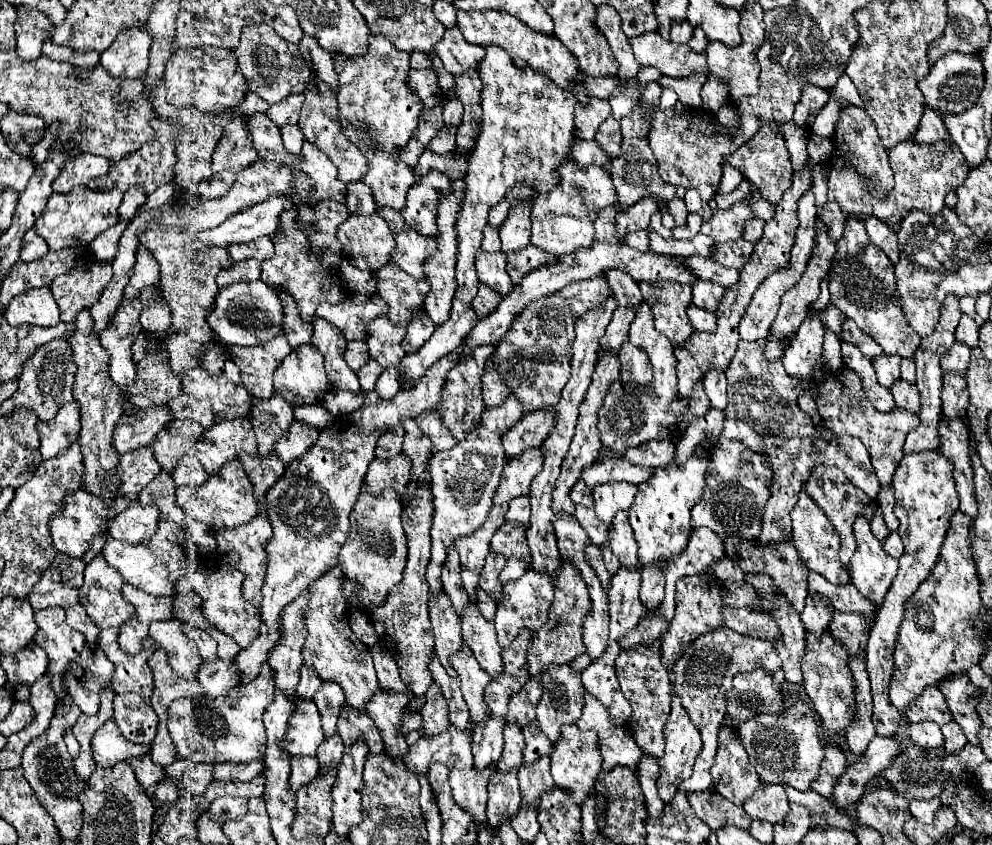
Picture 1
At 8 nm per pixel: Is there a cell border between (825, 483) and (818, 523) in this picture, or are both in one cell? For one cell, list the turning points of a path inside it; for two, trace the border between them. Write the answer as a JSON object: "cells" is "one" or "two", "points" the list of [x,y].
{"cells":"two","points":[[803,487],[812,497],[812,500],[824,511],[828,520],[836,529],[837,535],[840,537],[839,557],[841,563],[845,567],[849,567]]}

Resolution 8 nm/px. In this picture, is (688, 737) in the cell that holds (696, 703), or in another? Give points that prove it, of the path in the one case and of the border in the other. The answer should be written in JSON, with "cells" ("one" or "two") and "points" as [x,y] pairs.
{"cells":"two","points":[[673,693],[678,695],[689,719],[692,720],[697,731],[700,731],[701,750],[694,764]]}

